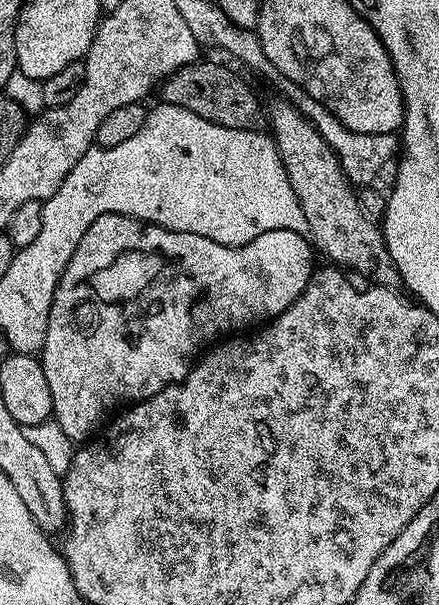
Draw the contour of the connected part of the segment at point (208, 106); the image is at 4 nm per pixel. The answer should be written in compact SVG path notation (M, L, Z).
M196 61L174 71L158 88L158 98L169 105L189 109L189 113L197 113L197 117L205 117L205 121L213 121L222 127L242 131L260 130L265 123L265 107L259 104L250 85L237 72L219 63L203 62Z

